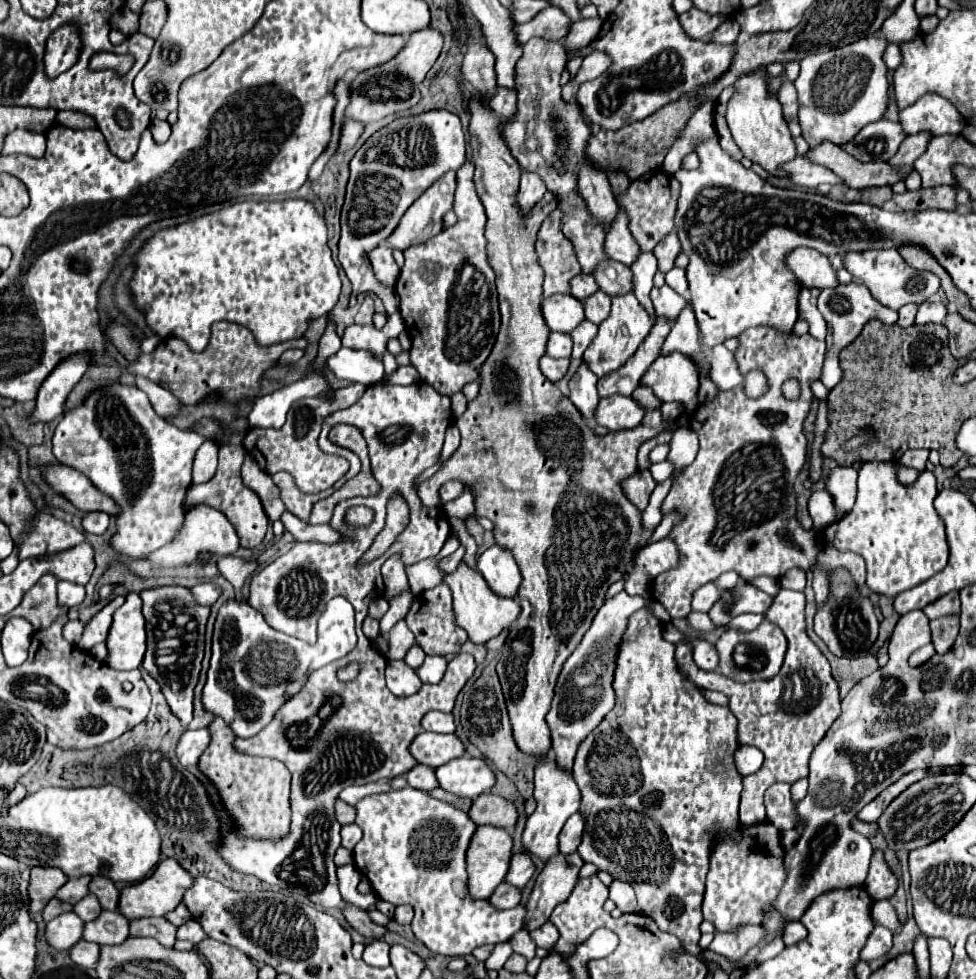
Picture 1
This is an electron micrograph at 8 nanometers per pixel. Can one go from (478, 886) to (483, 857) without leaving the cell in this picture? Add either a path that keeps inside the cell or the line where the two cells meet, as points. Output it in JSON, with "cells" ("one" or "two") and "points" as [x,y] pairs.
{"cells":"one","points":[[475,875]]}

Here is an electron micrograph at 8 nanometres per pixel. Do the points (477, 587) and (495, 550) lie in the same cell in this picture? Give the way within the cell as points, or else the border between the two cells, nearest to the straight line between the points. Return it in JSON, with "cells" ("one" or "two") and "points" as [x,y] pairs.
{"cells":"two","points":[[478,570],[486,580],[486,583],[488,583],[489,588],[497,596],[516,598]]}

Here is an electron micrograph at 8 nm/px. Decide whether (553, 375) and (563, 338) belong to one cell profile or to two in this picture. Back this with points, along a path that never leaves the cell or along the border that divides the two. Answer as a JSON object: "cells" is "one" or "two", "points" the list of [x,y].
{"cells":"two","points":[[545,354],[550,357],[570,359]]}

